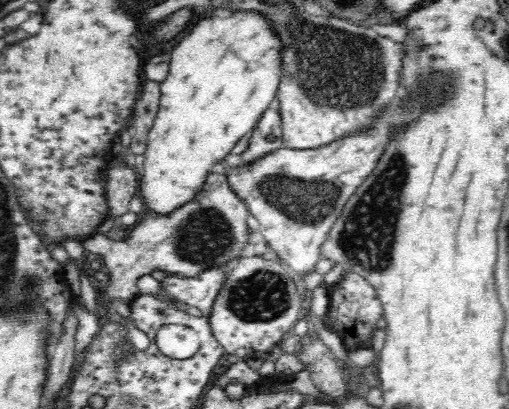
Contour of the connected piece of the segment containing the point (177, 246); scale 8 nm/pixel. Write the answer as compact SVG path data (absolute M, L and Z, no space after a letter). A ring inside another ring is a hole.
M227 171L211 173L197 197L175 211L170 218L147 215L147 219L141 218L123 240L109 239L107 235L98 232L83 240L86 256L101 255L109 271L109 281L101 287L101 305L97 309L101 326L116 323L109 319L111 315L115 315L113 301L121 301L125 305L126 300L127 307L131 307L131 302L139 294L136 286L139 276L162 271L176 276L193 277L203 269L239 259L243 249L249 244L249 215L251 213L247 205L231 187Z

